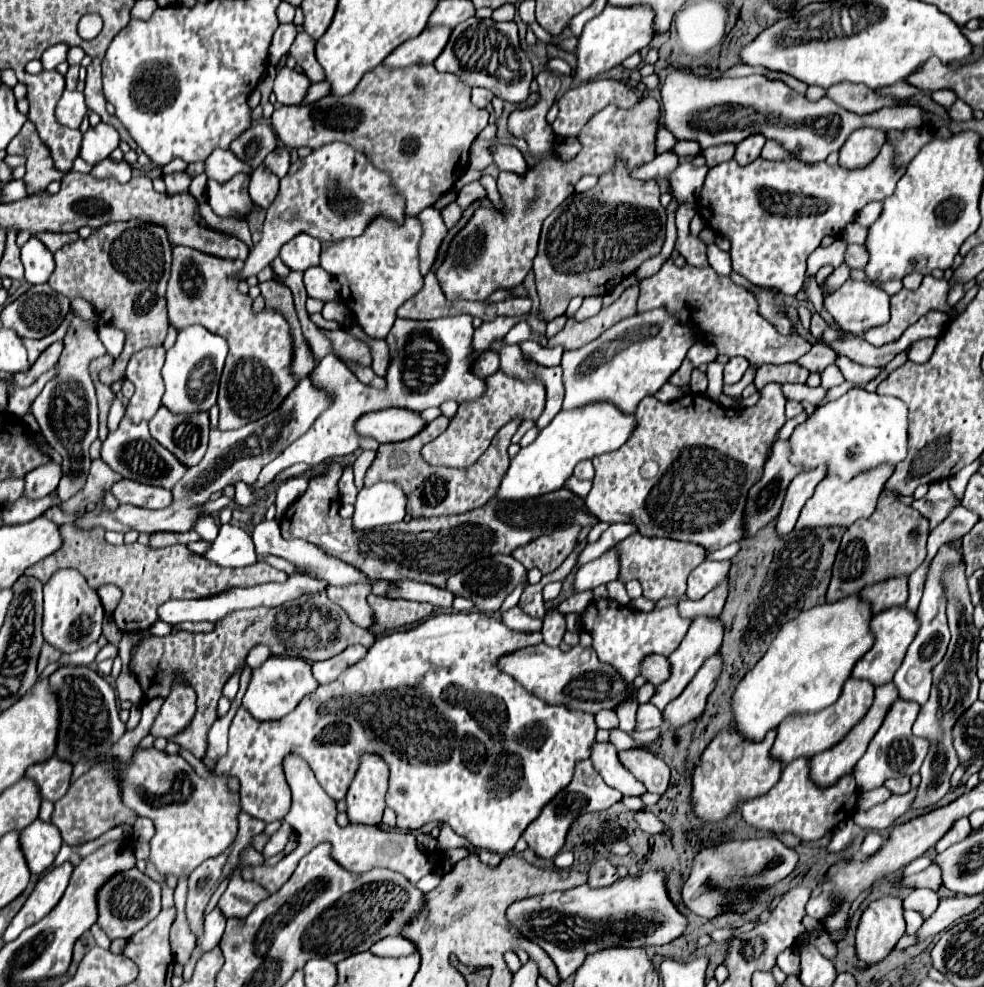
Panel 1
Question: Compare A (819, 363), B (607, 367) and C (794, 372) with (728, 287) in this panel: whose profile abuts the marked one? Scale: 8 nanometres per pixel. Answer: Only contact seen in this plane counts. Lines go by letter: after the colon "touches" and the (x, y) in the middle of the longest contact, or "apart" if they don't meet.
A: touches (805, 353)
B: touches (684, 322)
C: touches (775, 364)

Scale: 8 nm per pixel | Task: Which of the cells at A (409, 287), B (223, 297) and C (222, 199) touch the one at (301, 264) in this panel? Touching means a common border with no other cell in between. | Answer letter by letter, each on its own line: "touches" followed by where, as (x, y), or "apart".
A: touches (319, 254)
B: apart
C: apart

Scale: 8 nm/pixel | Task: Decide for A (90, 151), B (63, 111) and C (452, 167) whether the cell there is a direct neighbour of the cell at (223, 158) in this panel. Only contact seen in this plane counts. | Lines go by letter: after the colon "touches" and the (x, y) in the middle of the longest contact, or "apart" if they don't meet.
A: apart
B: apart
C: apart

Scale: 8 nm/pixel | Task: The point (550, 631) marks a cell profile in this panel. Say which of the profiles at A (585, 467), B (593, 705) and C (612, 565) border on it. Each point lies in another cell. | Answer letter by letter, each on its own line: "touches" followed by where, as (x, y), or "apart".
A: apart
B: touches (549, 645)
C: apart

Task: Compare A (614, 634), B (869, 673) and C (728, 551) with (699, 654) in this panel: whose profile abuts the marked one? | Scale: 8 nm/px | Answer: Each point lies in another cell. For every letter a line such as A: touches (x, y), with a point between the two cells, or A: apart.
A: touches (681, 639)
B: apart
C: apart

